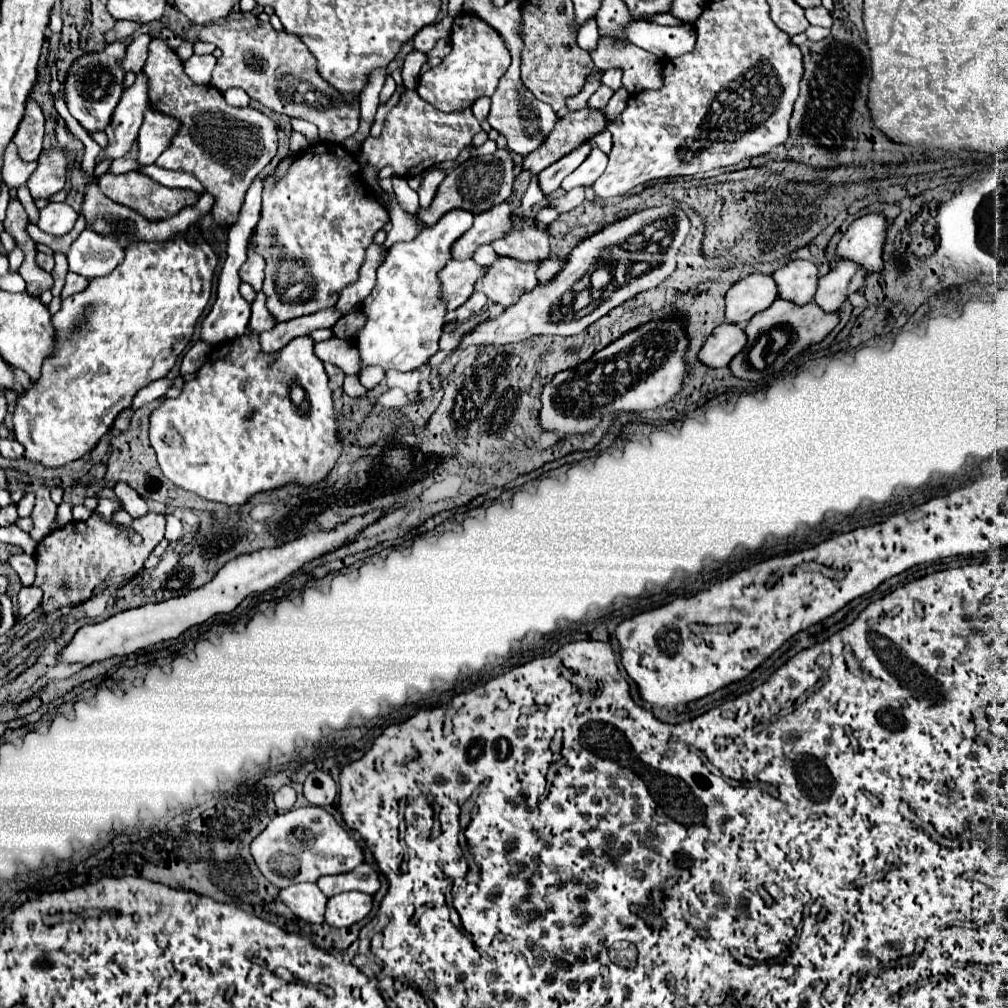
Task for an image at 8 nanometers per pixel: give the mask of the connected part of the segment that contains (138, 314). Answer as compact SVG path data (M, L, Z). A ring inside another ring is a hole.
M176 235L174 239L170 239L166 243L132 243L126 249L124 261L110 275L92 279L84 291L80 291L76 295L70 295L68 299L62 301L62 309L56 315L52 315L52 325L54 325L54 331L56 331L56 335L54 335L54 343L56 343L54 345L54 353L44 359L40 379L32 381L30 387L24 393L18 395L16 409L14 409L14 437L24 445L26 459L40 461L40 463L44 463L48 467L60 467L60 465L66 465L70 461L76 461L76 459L84 457L86 453L90 453L94 449L94 445L98 443L98 439L112 427L116 415L122 409L130 407L136 391L142 389L144 385L148 385L150 381L162 379L172 369L174 361L178 359L178 355L188 345L188 341L192 337L192 331L194 331L194 325L196 325L200 313L204 311L204 307L206 307L206 303L210 299L212 275L214 275L216 263L218 263L218 257L216 257L216 253L212 251L212 247L208 243L198 241L196 245L188 245L182 235Z

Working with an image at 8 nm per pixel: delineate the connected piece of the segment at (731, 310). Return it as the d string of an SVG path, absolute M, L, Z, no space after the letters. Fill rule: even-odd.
M750 273L736 281L726 293L726 321L748 323L776 299L778 287L774 287L774 277L766 273Z

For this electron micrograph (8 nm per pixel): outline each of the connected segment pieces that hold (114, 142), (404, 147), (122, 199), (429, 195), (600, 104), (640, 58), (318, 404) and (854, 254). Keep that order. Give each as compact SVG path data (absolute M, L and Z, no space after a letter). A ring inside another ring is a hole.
M140 71L136 75L134 85L130 85L124 91L124 95L114 111L114 119L106 127L106 135L108 135L110 143L108 143L108 149L98 155L98 161L102 161L104 157L118 159L130 151L130 147L138 135L138 129L142 125L144 111L148 107L150 107L150 97L148 97L148 87L146 87L146 75L142 75L142 71Z
M406 89L400 103L388 113L380 137L370 135L368 141L364 141L360 161L374 165L378 169L382 169L384 165L392 165L398 177L414 177L424 173L432 165L454 161L460 155L460 151L466 145L470 145L474 135L480 131L482 131L480 121L474 117L472 109L444 113L438 111L434 105L426 103L422 97L418 97L416 89Z
M128 171L128 173L122 173L122 175L116 175L116 173L104 173L102 177L98 177L98 187L100 191L110 197L112 201L120 203L120 205L126 205L126 207L132 207L136 209L138 213L142 213L146 219L166 219L166 217L172 217L174 213L178 213L182 207L188 207L188 205L194 205L198 201L198 193L190 191L190 189L172 189L172 187L164 187L160 183L156 183L154 179L150 179L148 175L144 173L136 173L136 171Z
M432 167L430 171L426 171L422 175L422 183L418 187L418 195L420 195L420 207L428 207L430 201L434 199L434 193L438 189L438 185L444 181L444 177L448 175L446 169L442 167Z
M600 85L598 87L598 91L590 97L590 101L588 101L588 107L590 107L590 111L602 111L604 107L606 107L606 103L608 103L608 99L612 97L612 89L608 89L606 85Z
M598 39L598 47L590 51L590 57L596 69L610 69L610 67L622 69L624 73L622 85L630 93L662 87L660 59L632 43L618 43L614 39Z
M254 331L222 343L212 349L208 361L198 369L196 379L184 383L176 399L164 399L150 415L150 443L158 455L162 473L176 487L226 505L246 503L250 495L276 489L290 481L310 485L326 479L340 455L336 429L332 389L328 387L322 361L314 355L314 341L310 335L294 337L286 347L274 353L262 351L258 333ZM292 381L298 381L306 391L308 409L304 411L290 401L288 387Z
M868 213L856 219L838 243L836 255L860 263L868 273L882 269L882 251L892 221L884 213Z

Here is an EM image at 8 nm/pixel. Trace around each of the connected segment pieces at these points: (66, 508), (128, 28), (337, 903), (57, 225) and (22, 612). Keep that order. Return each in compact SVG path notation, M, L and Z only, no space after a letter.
M62 502L57 509L56 520L59 525L66 525L73 521L72 506L66 502Z
M116 21L116 29L118 29L118 39L126 39L132 37L134 31L138 31L142 27L142 23L134 23L134 21Z
M338 893L326 903L326 923L330 927L350 927L364 919L372 909L372 897L366 893Z
M48 203L40 209L38 227L50 235L64 235L68 233L78 219L78 213L68 203Z
M34 585L30 587L22 587L20 593L18 593L18 603L20 603L20 609L18 609L18 619L26 617L28 613L32 613L42 601L42 591Z

